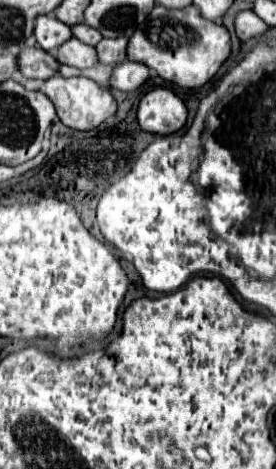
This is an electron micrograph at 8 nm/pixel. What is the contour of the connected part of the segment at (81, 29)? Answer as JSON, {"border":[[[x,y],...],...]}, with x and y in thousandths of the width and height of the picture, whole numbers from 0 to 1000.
{"border":[[[312,49],[268,53],[268,58],[261,58],[261,70],[268,70],[275,83],[290,83],[290,87],[304,87],[304,92],[319,92],[319,96],[355,96],[362,83],[370,83],[370,70],[348,66],[341,58],[312,53]]]}

